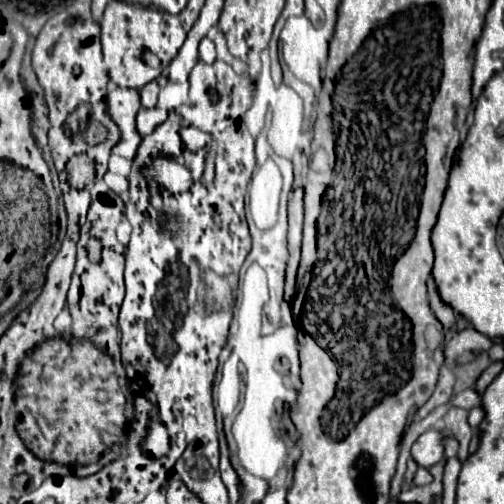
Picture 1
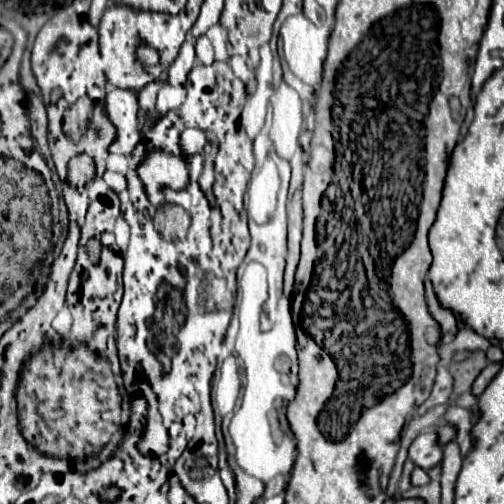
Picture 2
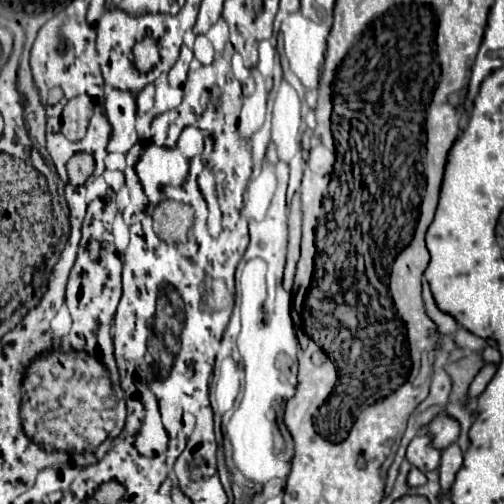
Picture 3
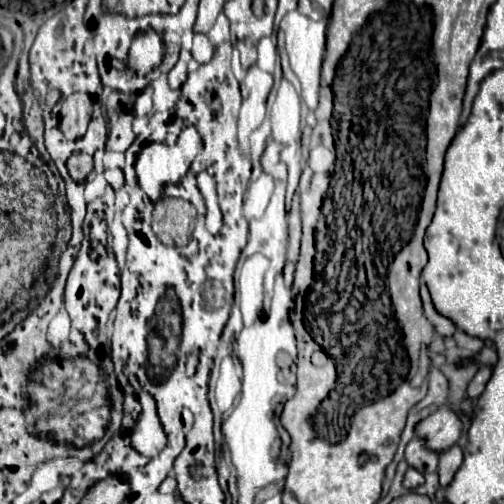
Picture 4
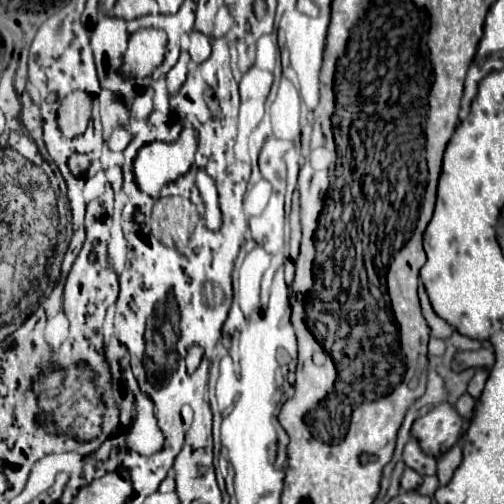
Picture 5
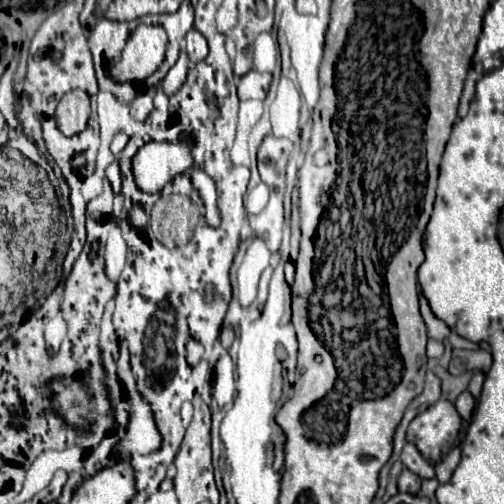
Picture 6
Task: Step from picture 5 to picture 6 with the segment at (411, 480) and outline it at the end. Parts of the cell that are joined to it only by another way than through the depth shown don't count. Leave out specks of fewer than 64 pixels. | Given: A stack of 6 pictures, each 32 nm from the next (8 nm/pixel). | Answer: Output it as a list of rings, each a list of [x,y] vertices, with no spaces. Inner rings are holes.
[[[404,468],[400,478],[398,478],[398,488],[400,492],[410,492],[410,494],[418,494],[420,490],[420,484],[422,484],[422,478],[418,474],[414,474],[412,470]]]

